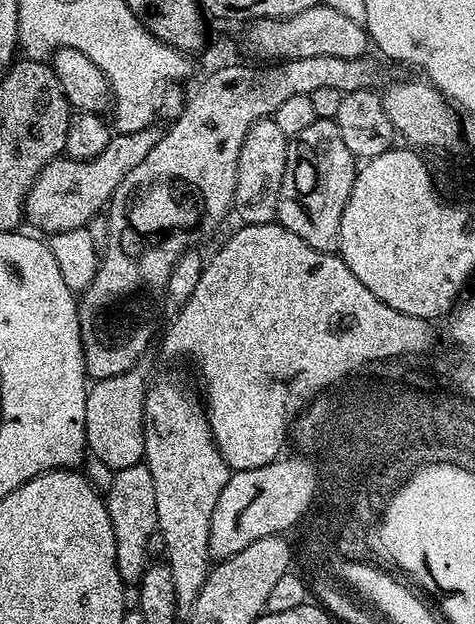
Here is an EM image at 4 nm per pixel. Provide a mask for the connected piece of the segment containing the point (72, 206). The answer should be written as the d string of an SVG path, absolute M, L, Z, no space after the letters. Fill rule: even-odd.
M151 124L145 126L140 132L115 133L110 139L108 148L94 158L71 158L69 156L53 158L38 173L38 179L32 184L32 188L28 192L24 211L25 221L31 222L35 226L35 228L33 227L35 231L43 230L43 232L38 232L46 236L68 232L69 229L89 227L90 223L107 209L110 197L116 192L120 180L124 180L124 176L128 176L128 172L132 172L132 168L136 168L136 164L140 164L140 160L144 160L144 156L148 156L148 152L152 152L152 148L156 148L156 144L160 144L163 131L157 130L156 127L157 125Z

